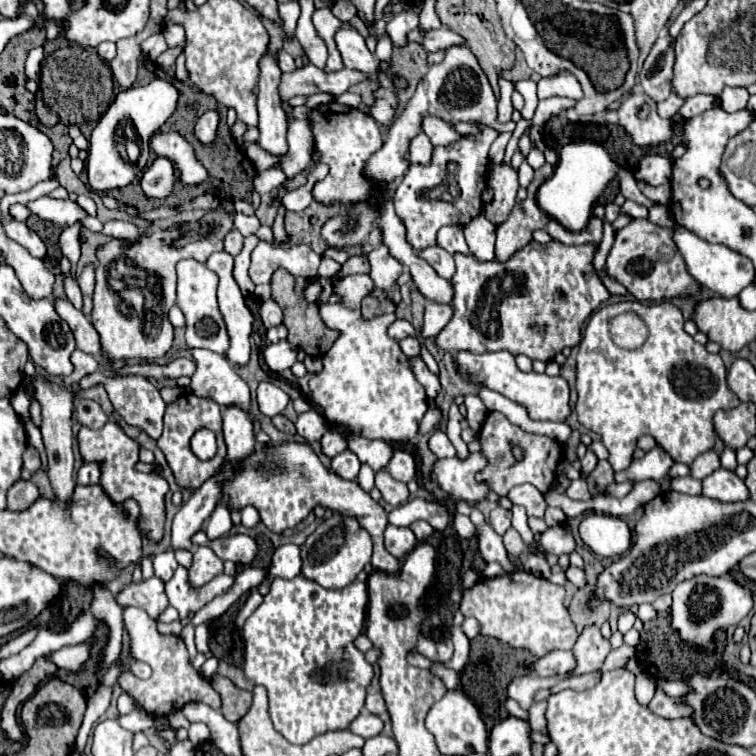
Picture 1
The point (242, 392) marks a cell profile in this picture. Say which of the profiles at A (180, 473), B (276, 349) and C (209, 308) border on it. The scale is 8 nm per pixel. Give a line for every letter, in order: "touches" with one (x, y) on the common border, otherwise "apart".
A: touches (204, 397)
B: apart
C: touches (206, 349)

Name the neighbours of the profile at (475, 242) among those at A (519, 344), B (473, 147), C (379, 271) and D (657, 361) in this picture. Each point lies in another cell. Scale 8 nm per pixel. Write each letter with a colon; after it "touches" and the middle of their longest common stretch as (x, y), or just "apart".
A: touches (479, 259)
B: touches (472, 218)
C: apart
D: apart

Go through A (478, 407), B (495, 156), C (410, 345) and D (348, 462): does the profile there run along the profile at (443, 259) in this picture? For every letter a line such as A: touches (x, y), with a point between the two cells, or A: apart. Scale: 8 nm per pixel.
A: apart
B: apart
C: apart
D: apart

